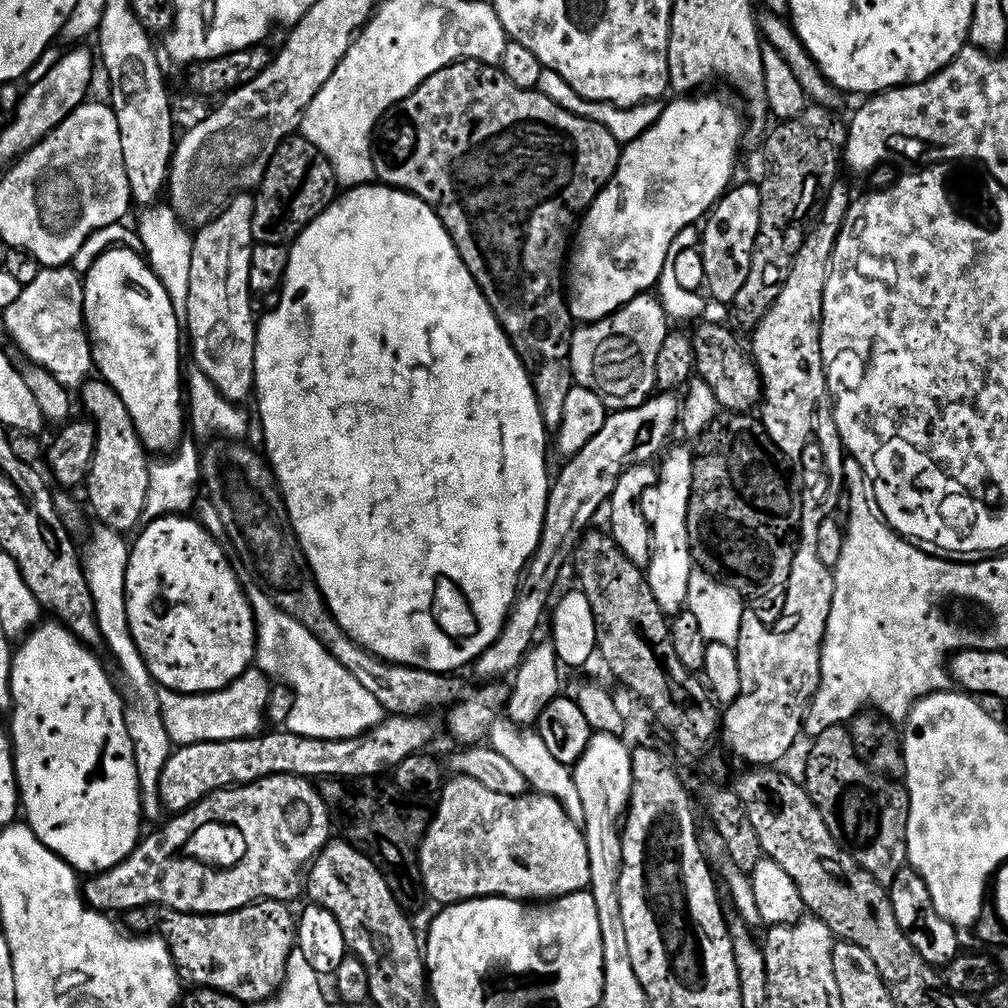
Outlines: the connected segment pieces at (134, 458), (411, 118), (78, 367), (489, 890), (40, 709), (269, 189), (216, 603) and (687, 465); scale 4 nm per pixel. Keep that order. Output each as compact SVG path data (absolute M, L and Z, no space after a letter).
M92 378L79 389L78 400L84 403L84 408L90 415L96 416L96 449L92 459L92 468L88 472L86 489L88 488L88 500L90 512L97 516L99 523L112 531L128 534L131 528L139 529L144 520L144 507L146 506L146 490L150 486L150 453L140 440L138 430L134 426L134 418L130 418L130 410L126 410L126 402L105 380Z
M460 60L457 64L446 66L438 70L438 74L426 78L426 82L422 82L422 86L418 86L418 90L414 90L410 98L394 105L385 114L372 137L372 161L376 180L381 185L399 188L402 192L418 197L430 205L434 214L438 214L462 262L466 262L466 270L474 274L474 282L478 282L486 302L490 302L498 322L504 327L504 333L512 339L514 350L520 355L520 361L528 367L528 374L532 378L532 385L538 398L538 406L542 410L544 427L549 433L556 434L562 426L562 406L566 406L566 398L574 386L572 365L568 358L572 349L574 321L565 296L566 284L562 279L562 273L566 268L566 257L570 252L570 233L577 227L578 221L588 211L588 207L596 201L597 194L607 186L610 178L614 178L618 170L622 145L614 138L614 134L610 134L606 125L574 114L566 110L559 99L551 100L542 93L540 90L514 86L514 82L510 82L510 78L506 78L506 74L500 71L499 67L483 64L477 60Z
M71 267L44 268L38 278L34 278L34 282L24 285L18 302L3 309L2 316L4 328L20 347L23 359L54 374L54 378L58 378L64 388L79 389L93 375L92 341L88 339L88 330L84 323L84 282L82 276Z
M453 775L445 783L438 797L440 805L434 808L432 823L428 825L428 832L420 843L420 873L424 879L424 891L429 901L437 900L437 905L447 906L458 904L461 900L479 900L481 896L505 896L507 900L523 900L525 902L551 902L561 896L569 896L575 892L583 892L590 885L590 854L586 850L586 838L581 825L574 823L562 810L562 806L554 798L539 794L527 794L520 797L506 797L486 790L474 778Z
M44 622L33 628L24 637L19 647L15 649L12 658L12 711L10 713L12 724L10 723L10 735L12 751L16 753L16 781L20 787L22 816L28 827L34 830L34 834L38 834L42 846L46 846L55 856L65 860L71 868L76 869L77 873L95 874L118 866L140 845L142 839L140 827L145 827L146 821L142 798L140 797L138 766L134 762L134 742L130 742L130 730L126 730L125 697L112 685L112 680L108 677L103 662L92 653L95 651L89 645L83 644L74 633L64 627L63 623L51 623Z
M302 134L288 137L282 146L278 146L274 158L270 158L270 166L255 193L253 241L256 244L291 245L337 196L334 166L330 166L326 154L322 154L322 150Z
M188 514L145 523L140 534L131 545L126 570L126 614L150 674L160 688L187 696L230 688L256 663L256 619L224 547Z
M689 448L667 449L664 465L659 465L656 484L642 494L640 512L652 531L652 553L646 565L650 590L654 590L654 602L671 618L685 611L690 590L690 574L694 570L690 534L688 533L688 511L694 486L694 452Z

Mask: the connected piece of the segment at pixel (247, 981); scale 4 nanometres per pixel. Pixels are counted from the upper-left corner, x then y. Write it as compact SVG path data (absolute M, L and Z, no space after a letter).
M262 900L258 904L251 904L237 912L227 912L226 914L218 914L217 916L194 916L191 912L175 912L169 908L139 908L133 912L127 913L126 920L128 920L127 927L136 934L152 934L158 929L159 935L164 937L168 943L170 954L176 963L176 969L180 972L181 981L187 982L189 985L198 988L213 988L216 992L221 992L227 996L233 996L236 1000L241 1000L245 1006L258 1006L264 1000L270 1000L280 988L284 985L284 976L286 974L286 966L290 962L290 954L297 951L298 945L296 943L296 926L298 923L297 917L292 916L292 912L287 903L282 900Z

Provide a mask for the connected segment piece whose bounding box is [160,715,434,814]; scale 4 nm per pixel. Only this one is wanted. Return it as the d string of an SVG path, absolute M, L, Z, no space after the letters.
M393 716L387 717L383 724L357 739L323 740L322 738L302 738L287 730L265 731L258 736L231 740L230 742L202 742L177 747L172 757L162 770L160 783L160 802L163 811L168 814L179 814L193 808L210 794L221 792L223 788L239 788L241 784L253 784L262 778L271 776L300 776L304 780L319 782L322 780L355 780L374 778L384 771L394 770L406 758L416 752L425 751L434 738L434 728L425 717Z

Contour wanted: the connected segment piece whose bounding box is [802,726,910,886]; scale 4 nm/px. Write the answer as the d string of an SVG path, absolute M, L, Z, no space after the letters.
M847 727L828 728L815 741L802 783L841 848L845 848L879 884L890 886L908 864L910 802L903 783L867 771L856 755Z

